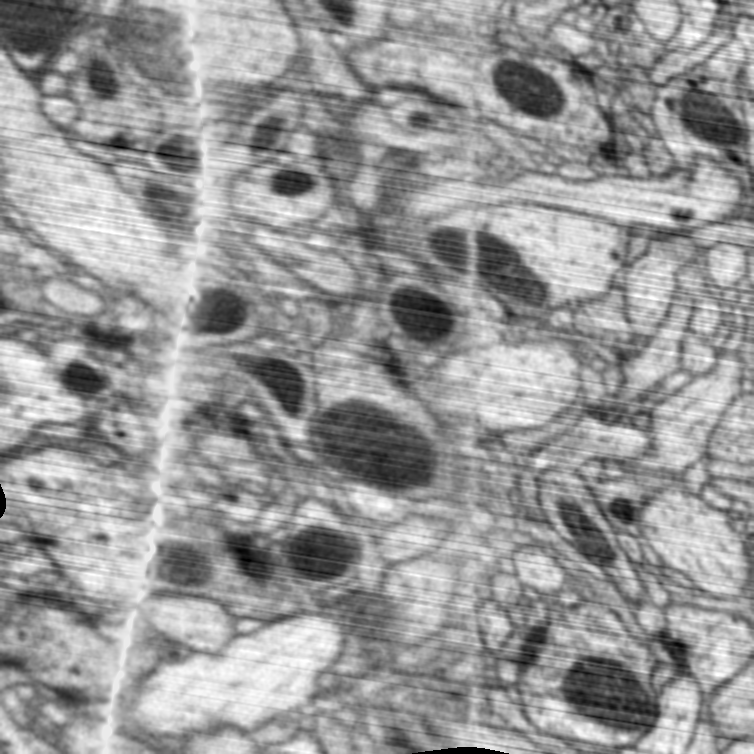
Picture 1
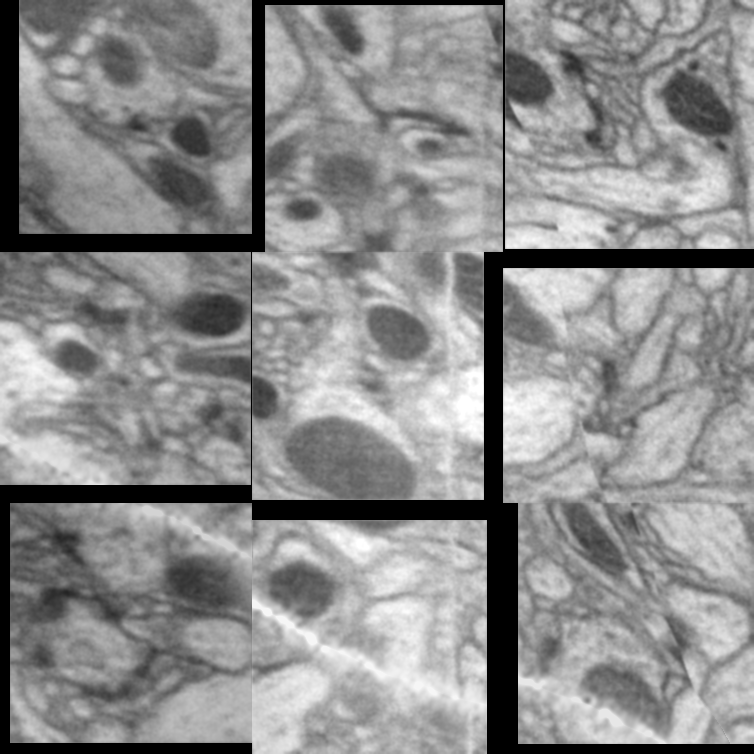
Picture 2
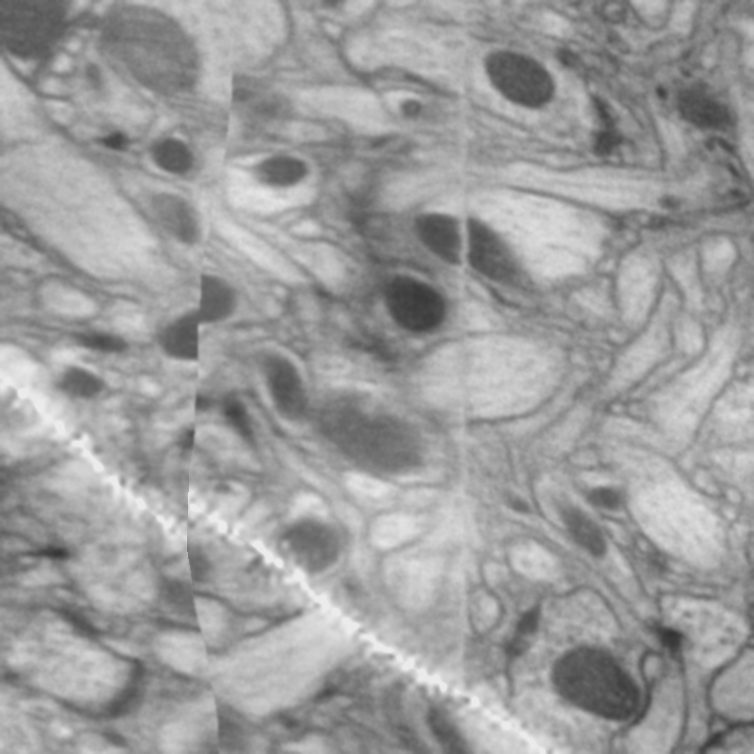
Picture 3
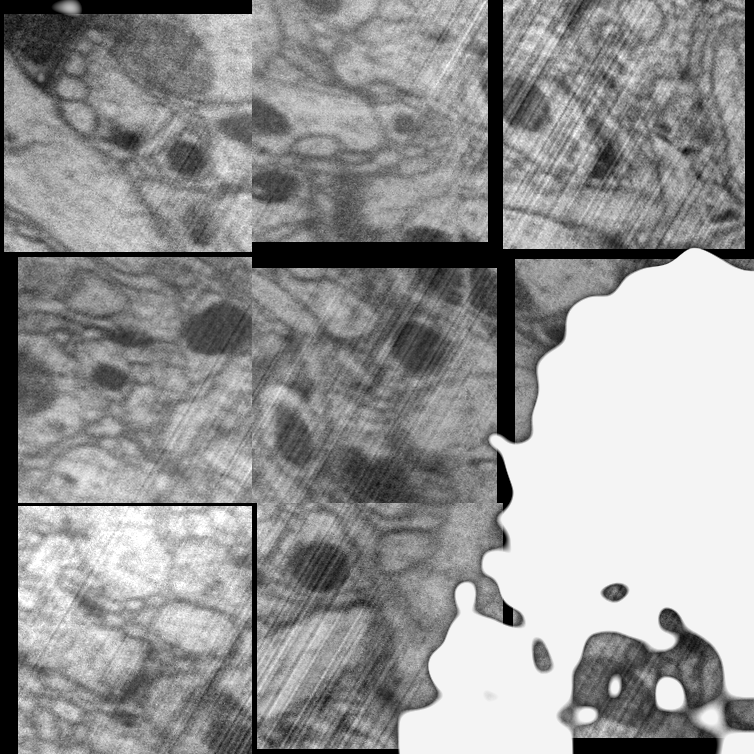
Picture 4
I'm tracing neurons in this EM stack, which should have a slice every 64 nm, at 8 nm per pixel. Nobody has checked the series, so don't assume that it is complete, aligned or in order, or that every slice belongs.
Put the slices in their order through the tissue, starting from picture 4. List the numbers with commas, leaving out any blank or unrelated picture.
4, 3, 1, 2

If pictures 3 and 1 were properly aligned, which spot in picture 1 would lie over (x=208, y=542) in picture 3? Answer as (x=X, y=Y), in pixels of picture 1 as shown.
(x=198, y=546)

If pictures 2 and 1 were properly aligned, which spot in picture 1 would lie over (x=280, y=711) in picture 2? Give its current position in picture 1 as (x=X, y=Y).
(x=284, y=665)

